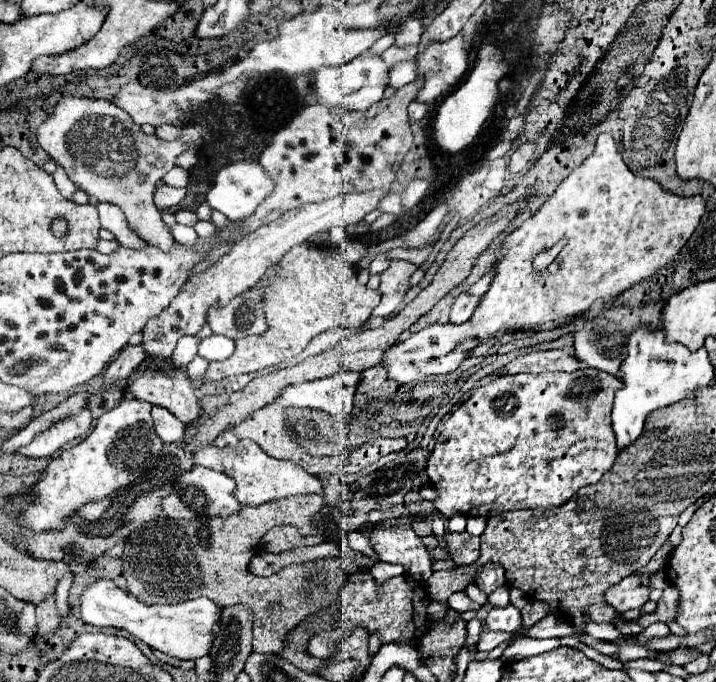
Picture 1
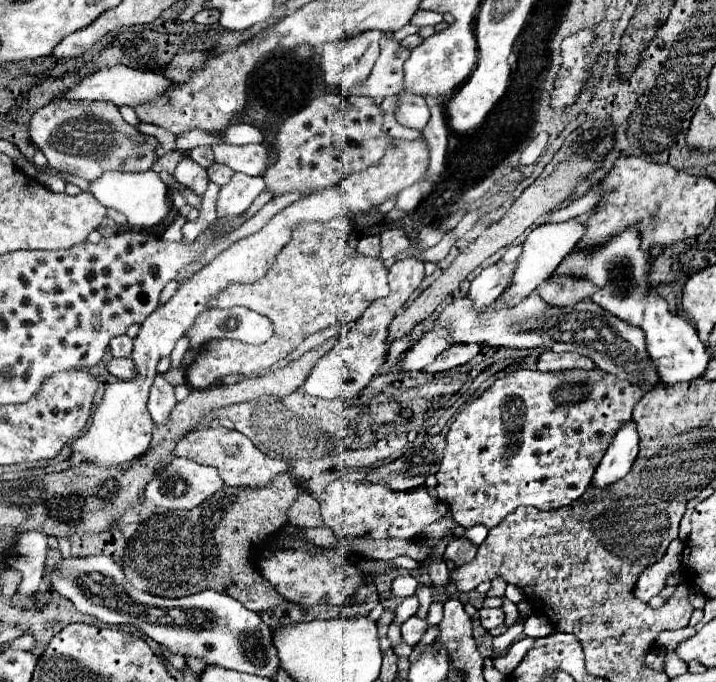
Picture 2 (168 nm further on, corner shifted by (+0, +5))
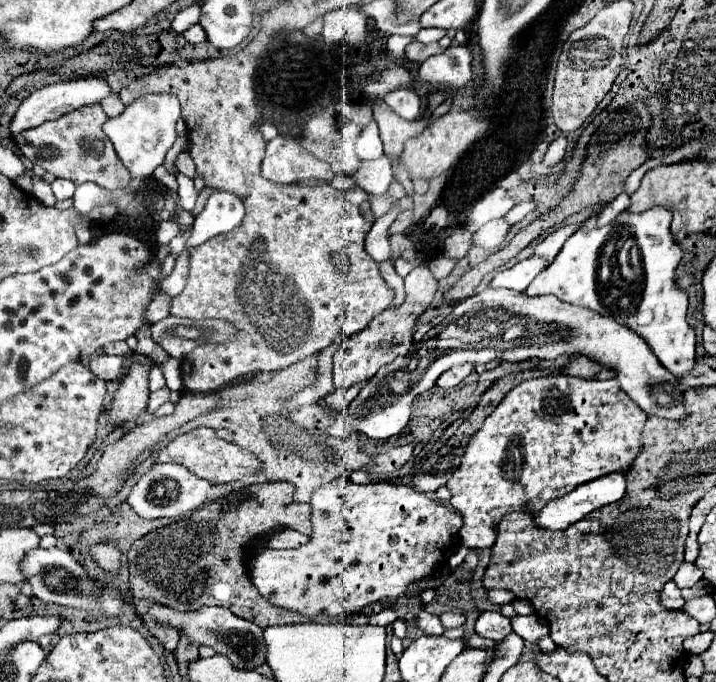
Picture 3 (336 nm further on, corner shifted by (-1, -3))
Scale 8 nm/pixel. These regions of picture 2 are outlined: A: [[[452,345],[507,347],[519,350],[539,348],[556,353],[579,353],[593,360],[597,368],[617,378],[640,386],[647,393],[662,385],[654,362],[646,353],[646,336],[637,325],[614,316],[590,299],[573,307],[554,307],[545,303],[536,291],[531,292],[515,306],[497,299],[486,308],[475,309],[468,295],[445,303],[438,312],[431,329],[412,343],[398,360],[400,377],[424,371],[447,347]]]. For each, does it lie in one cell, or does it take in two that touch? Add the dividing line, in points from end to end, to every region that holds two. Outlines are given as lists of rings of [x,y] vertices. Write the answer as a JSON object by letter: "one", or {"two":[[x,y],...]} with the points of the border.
{"A":"one"}

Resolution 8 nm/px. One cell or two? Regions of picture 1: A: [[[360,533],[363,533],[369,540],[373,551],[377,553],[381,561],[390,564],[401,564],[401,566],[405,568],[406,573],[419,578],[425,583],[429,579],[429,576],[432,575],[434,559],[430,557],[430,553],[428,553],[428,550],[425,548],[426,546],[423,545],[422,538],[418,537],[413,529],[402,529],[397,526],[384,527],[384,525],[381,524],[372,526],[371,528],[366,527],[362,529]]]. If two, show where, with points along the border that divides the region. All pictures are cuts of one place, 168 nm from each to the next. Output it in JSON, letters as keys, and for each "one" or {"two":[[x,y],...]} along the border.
{"A":"one"}

